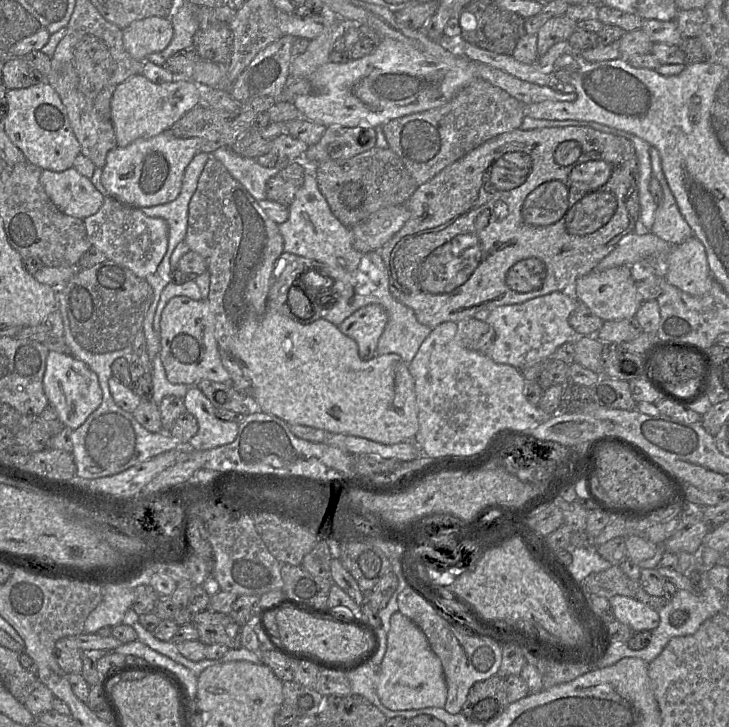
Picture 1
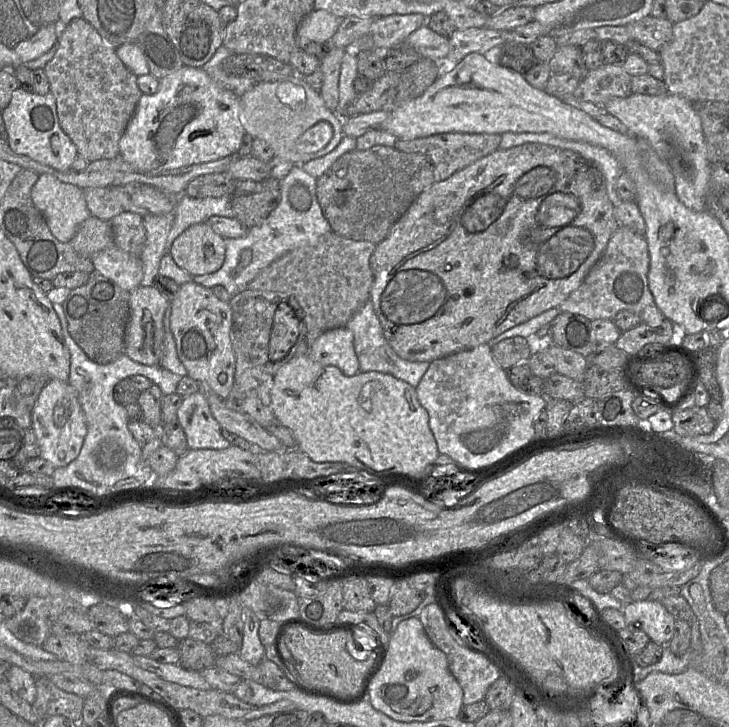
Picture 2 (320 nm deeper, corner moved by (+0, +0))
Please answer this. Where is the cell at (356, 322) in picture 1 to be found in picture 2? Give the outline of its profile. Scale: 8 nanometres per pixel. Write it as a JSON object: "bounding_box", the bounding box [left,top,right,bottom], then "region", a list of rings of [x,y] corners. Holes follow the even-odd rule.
{"bounding_box":[309,326,360,376],"region":[[[347,326],[323,332],[312,344],[309,356],[322,365],[336,366],[346,376],[360,371],[354,334]]]}

